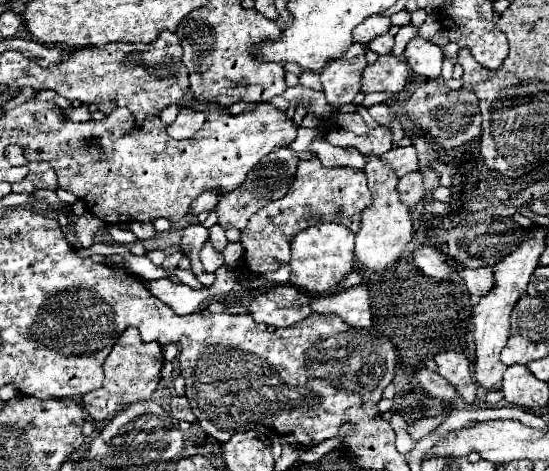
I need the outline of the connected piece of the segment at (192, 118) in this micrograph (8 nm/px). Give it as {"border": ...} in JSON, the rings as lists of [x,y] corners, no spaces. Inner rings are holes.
{"border":[[[181,108],[177,120],[171,126],[167,126],[167,134],[175,140],[185,140],[185,138],[195,136],[195,132],[203,126],[203,122],[205,122],[203,112],[197,112],[191,108]]]}

